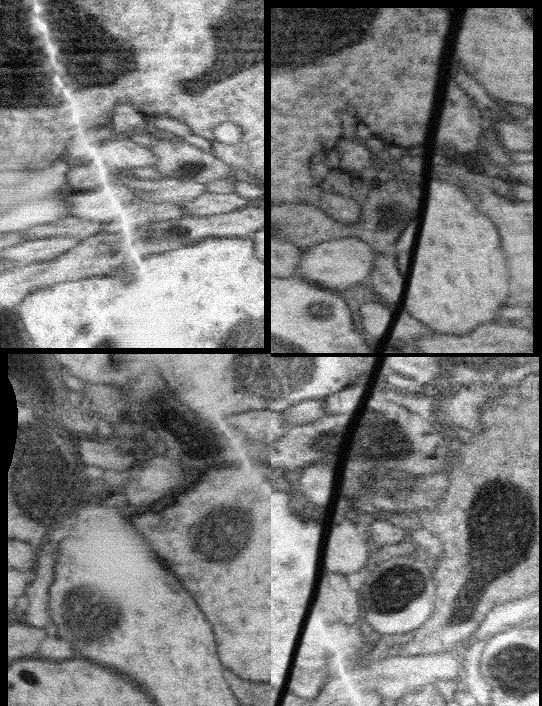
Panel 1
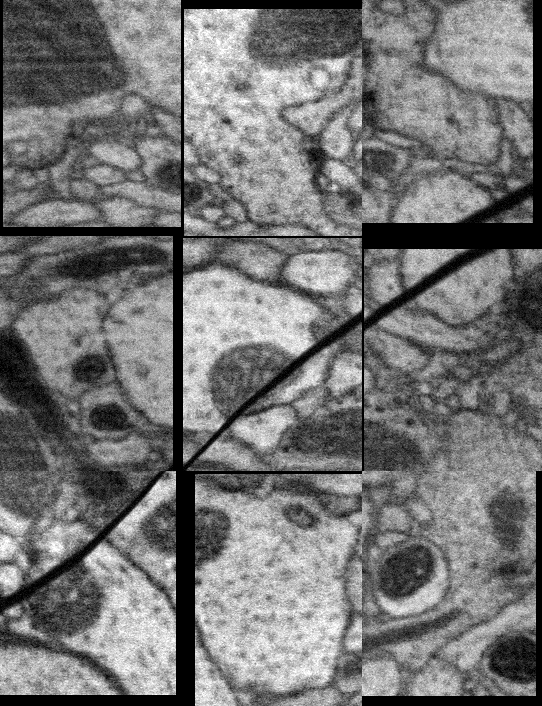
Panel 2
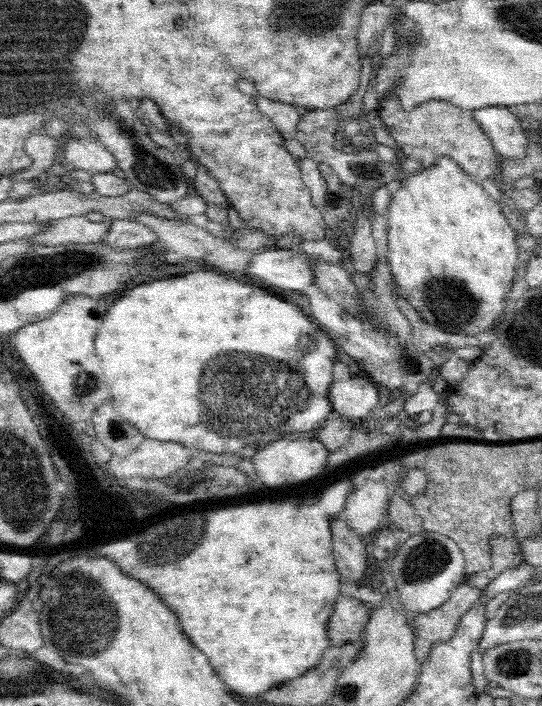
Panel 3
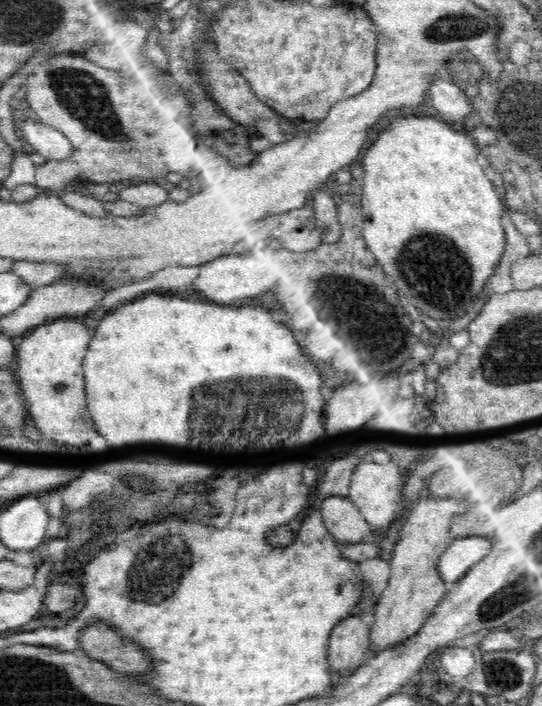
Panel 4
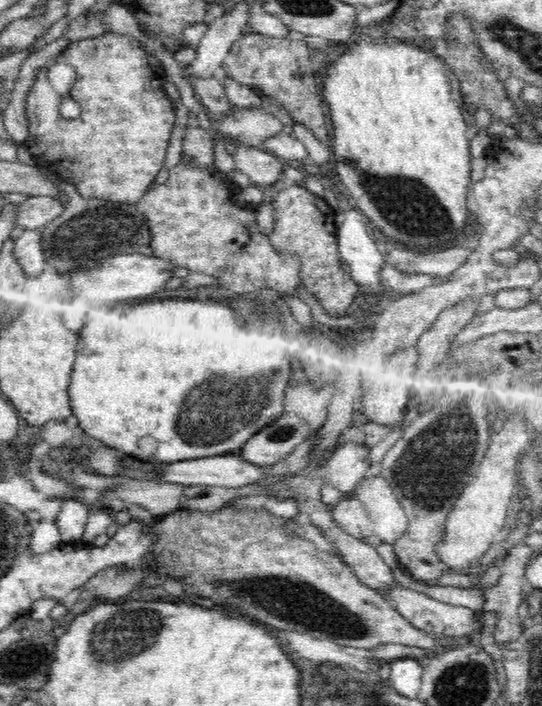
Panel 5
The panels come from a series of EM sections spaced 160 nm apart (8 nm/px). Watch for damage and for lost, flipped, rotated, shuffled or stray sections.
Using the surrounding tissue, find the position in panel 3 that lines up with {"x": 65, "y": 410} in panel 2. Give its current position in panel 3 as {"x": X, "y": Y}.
{"x": 71, "y": 421}

